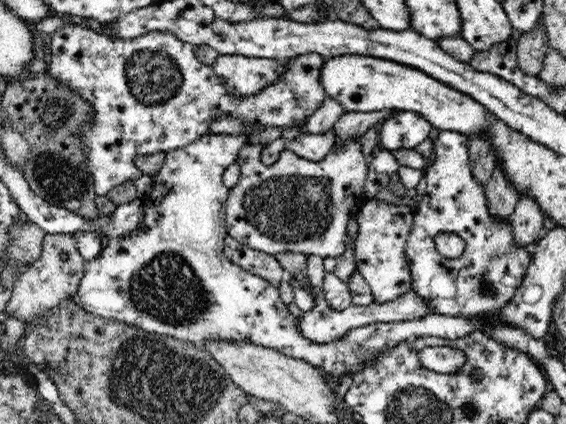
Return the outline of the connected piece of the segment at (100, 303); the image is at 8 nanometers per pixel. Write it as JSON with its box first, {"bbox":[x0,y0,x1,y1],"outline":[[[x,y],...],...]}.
{"bbox":[70,134,488,383],"outline":[[[206,134],[182,148],[165,152],[163,166],[151,175],[154,187],[142,196],[143,221],[135,231],[111,238],[94,260],[85,261],[84,276],[78,290],[70,301],[78,303],[92,314],[142,328],[146,332],[171,336],[178,340],[204,347],[206,342],[249,342],[264,348],[273,348],[290,358],[303,360],[315,366],[326,377],[336,383],[346,374],[360,372],[364,364],[376,360],[380,354],[394,346],[432,336],[458,340],[476,331],[488,328],[484,319],[468,319],[438,313],[428,313],[422,318],[406,321],[375,322],[360,328],[350,329],[341,337],[327,343],[310,341],[302,335],[298,319],[290,313],[281,299],[279,287],[270,284],[262,276],[242,270],[223,251],[227,228],[225,204],[230,193],[222,182],[222,174],[230,164],[236,162],[238,152],[248,142],[247,136],[233,134]]]}

